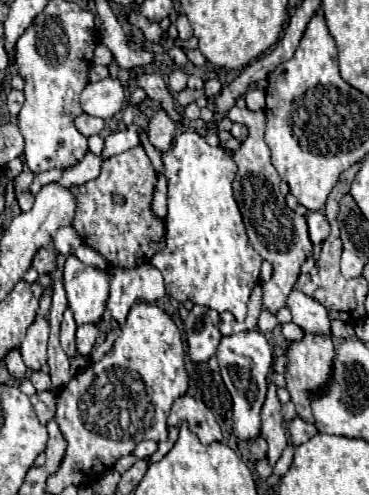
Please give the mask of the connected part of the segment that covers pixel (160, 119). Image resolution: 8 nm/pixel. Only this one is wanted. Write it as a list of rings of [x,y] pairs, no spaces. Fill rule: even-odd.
[[[156,109],[152,113],[150,125],[148,125],[148,139],[158,151],[168,151],[172,147],[172,137],[176,131],[176,123],[164,109]]]

